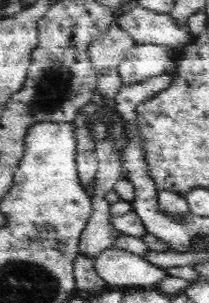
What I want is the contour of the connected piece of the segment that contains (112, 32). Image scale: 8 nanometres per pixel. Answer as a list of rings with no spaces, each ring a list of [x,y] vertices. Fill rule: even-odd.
[[[113,21],[109,31],[98,36],[88,47],[88,54],[91,57],[91,64],[95,65],[96,75],[105,73],[111,65],[118,66],[135,45],[133,38]]]

